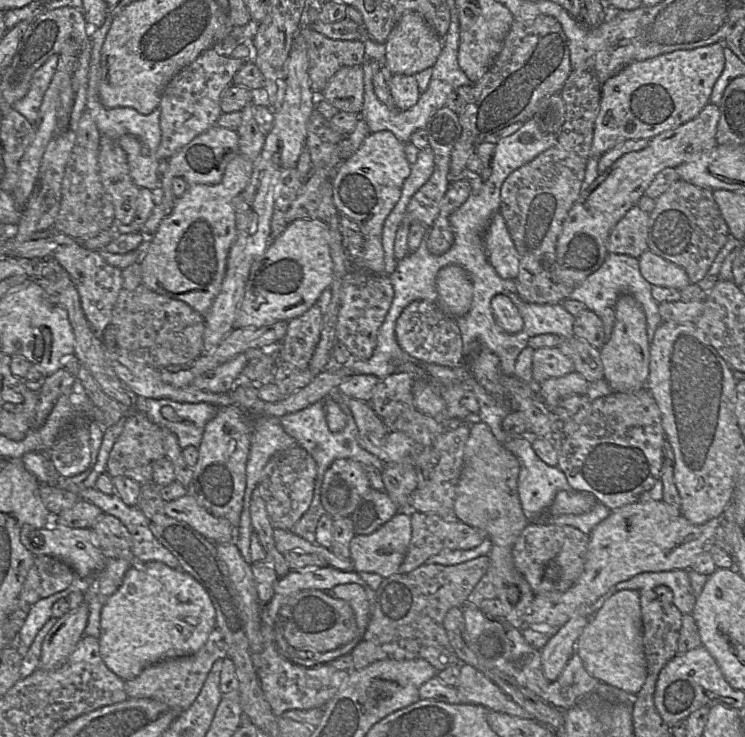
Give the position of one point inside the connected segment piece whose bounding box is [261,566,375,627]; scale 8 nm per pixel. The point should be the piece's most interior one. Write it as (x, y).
(325, 578)

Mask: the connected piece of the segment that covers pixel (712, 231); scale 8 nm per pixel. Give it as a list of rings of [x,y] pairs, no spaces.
[[[679,179],[656,199],[655,208],[650,213],[648,249],[682,267],[690,282],[697,284],[706,276],[718,252],[727,242],[729,235],[729,227],[714,200],[713,191]]]

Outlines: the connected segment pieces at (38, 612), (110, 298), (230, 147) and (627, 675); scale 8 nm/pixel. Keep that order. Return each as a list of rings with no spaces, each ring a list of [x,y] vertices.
[[[71,589],[57,592],[47,598],[37,601],[29,610],[27,617],[18,633],[18,643],[23,648],[29,648],[39,630],[52,618],[52,607],[59,599],[67,598]]]
[[[80,241],[58,246],[52,252],[52,256],[70,275],[78,290],[84,316],[93,331],[101,338],[101,334],[111,321],[113,308],[122,287],[122,269],[110,265],[100,256],[99,251],[86,249]]]
[[[215,124],[166,160],[167,164],[161,179],[172,172],[173,177],[183,177],[188,182],[188,188],[197,184],[218,184],[229,161],[239,153],[237,132]]]
[[[619,590],[609,593],[584,628],[575,650],[585,669],[594,678],[629,694],[638,694],[647,678],[638,591]]]

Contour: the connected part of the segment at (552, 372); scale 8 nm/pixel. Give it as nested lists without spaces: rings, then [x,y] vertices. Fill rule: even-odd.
[[[544,347],[533,353],[532,378],[536,386],[549,378],[561,377],[572,371],[573,362],[558,347]]]

